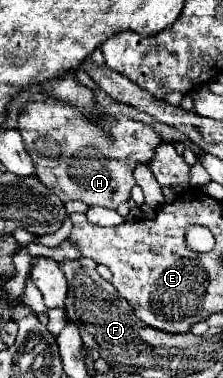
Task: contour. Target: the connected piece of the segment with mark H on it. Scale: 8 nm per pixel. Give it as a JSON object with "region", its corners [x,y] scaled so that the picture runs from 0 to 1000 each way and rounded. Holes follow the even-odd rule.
{"region":[[[242,265],[126,270],[126,280],[81,302],[81,344],[152,429],[161,466],[179,471],[197,492],[215,492],[278,534],[359,529],[359,534],[386,534],[395,545],[466,545],[466,550],[529,550],[529,540],[583,524],[583,503],[610,487],[592,466],[601,439],[619,429],[673,429],[691,392],[717,381],[717,360],[637,323],[610,323],[565,307],[386,312]],[[475,349],[511,360],[511,376],[475,365]]]}

